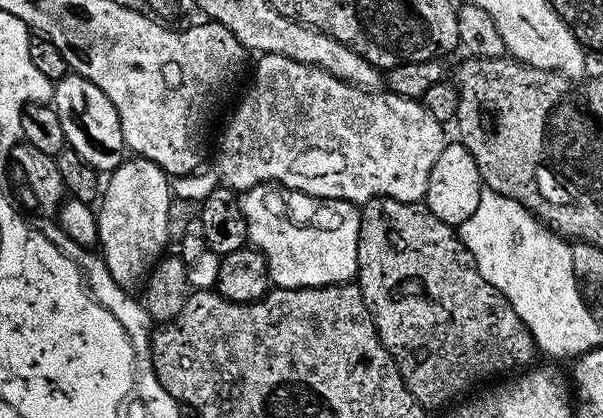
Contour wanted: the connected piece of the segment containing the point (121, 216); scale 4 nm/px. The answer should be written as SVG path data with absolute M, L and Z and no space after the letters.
M126 158L117 169L108 173L96 209L97 244L107 262L107 270L111 270L111 278L115 278L123 290L140 289L158 260L166 255L165 244L170 243L167 230L170 199L170 177L155 162Z

